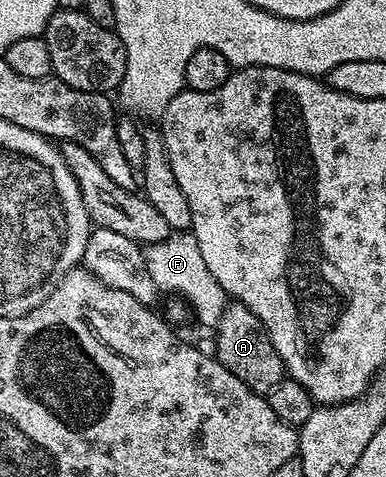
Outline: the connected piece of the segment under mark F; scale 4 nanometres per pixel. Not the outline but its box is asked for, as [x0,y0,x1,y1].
[142,232,228,330]

